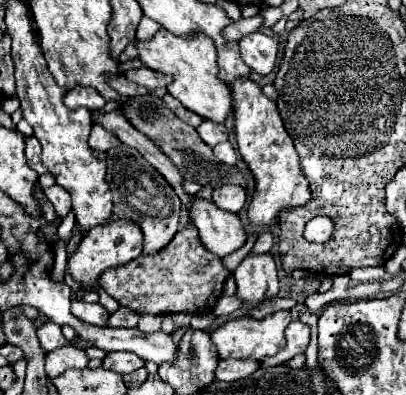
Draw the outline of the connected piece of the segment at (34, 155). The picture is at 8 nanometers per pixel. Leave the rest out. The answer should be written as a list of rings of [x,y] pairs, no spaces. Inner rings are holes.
[[[28,136],[26,138],[26,158],[28,158],[28,164],[38,172],[38,174],[44,174],[46,168],[42,166],[42,160],[40,160],[40,142],[36,136]]]

